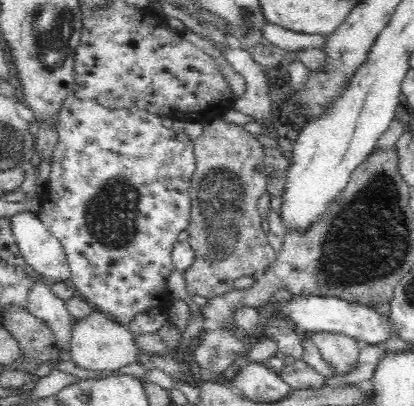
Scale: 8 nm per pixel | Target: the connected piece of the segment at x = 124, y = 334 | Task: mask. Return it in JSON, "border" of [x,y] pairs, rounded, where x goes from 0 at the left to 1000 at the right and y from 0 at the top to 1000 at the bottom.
{"border":[[[225,768],[215,783],[191,788],[171,828],[171,892],[200,911],[287,916],[297,901],[331,892],[336,872],[331,828],[302,798],[263,788],[263,778],[249,768]]]}

